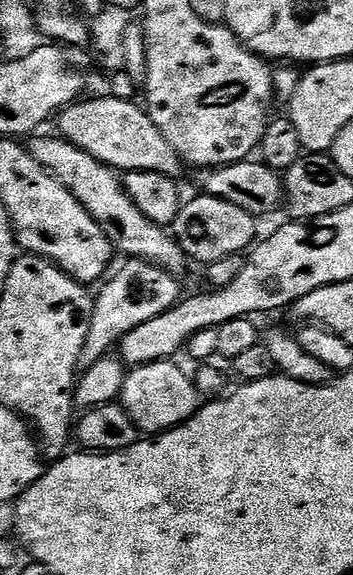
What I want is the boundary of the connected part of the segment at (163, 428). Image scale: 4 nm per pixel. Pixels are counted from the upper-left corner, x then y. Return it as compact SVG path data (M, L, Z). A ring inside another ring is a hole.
M173 360L153 361L147 365L133 366L127 372L122 388L120 404L128 411L132 423L136 423L139 434L157 435L166 433L188 421L200 408L198 386L191 374L185 373Z

